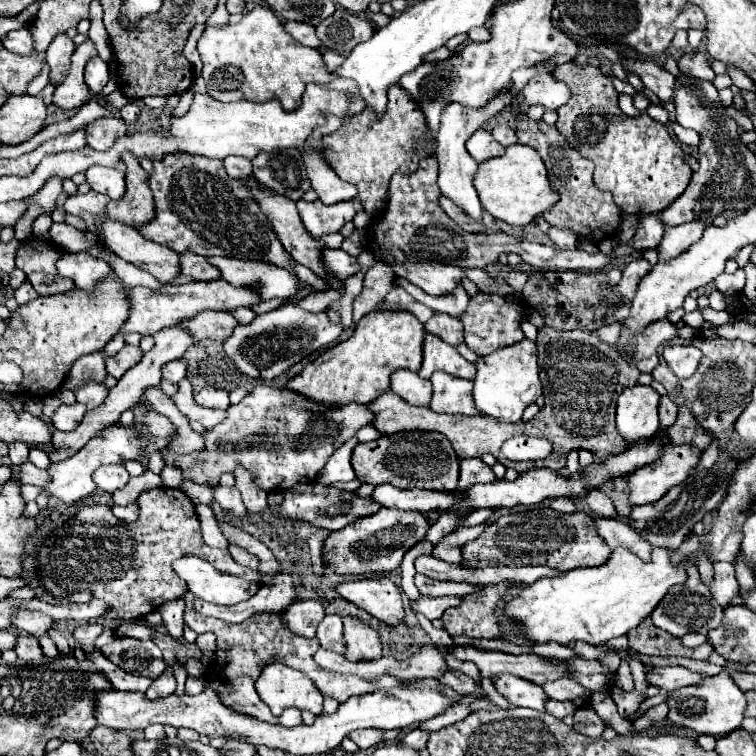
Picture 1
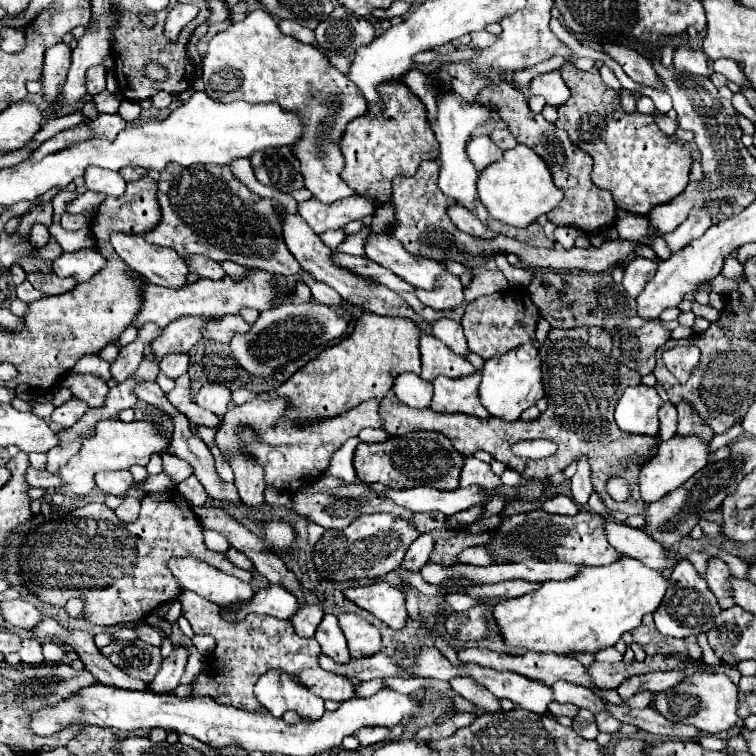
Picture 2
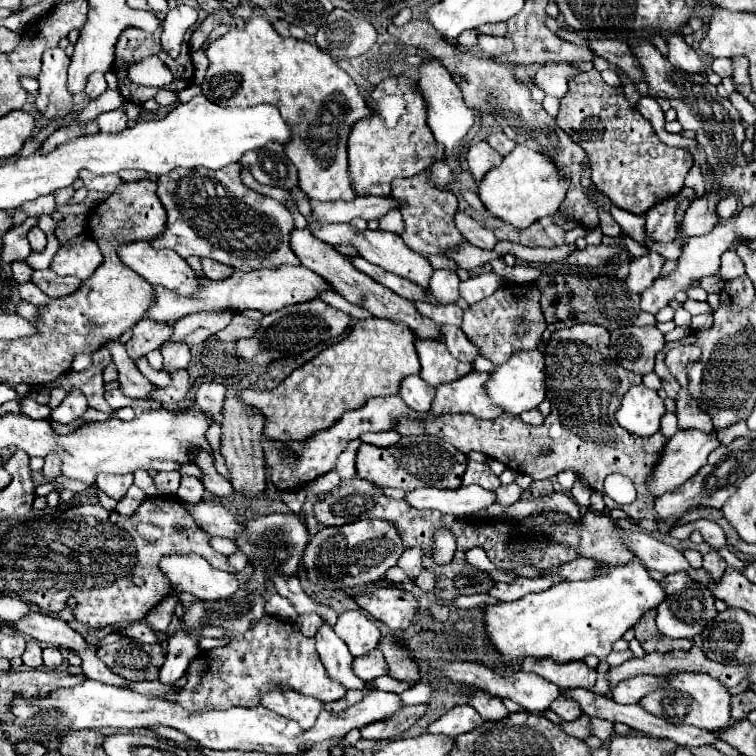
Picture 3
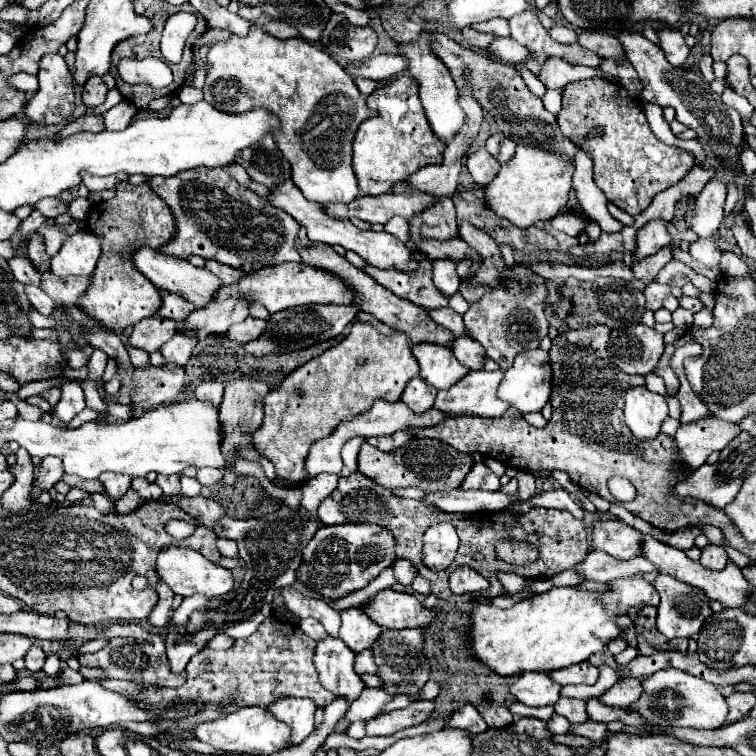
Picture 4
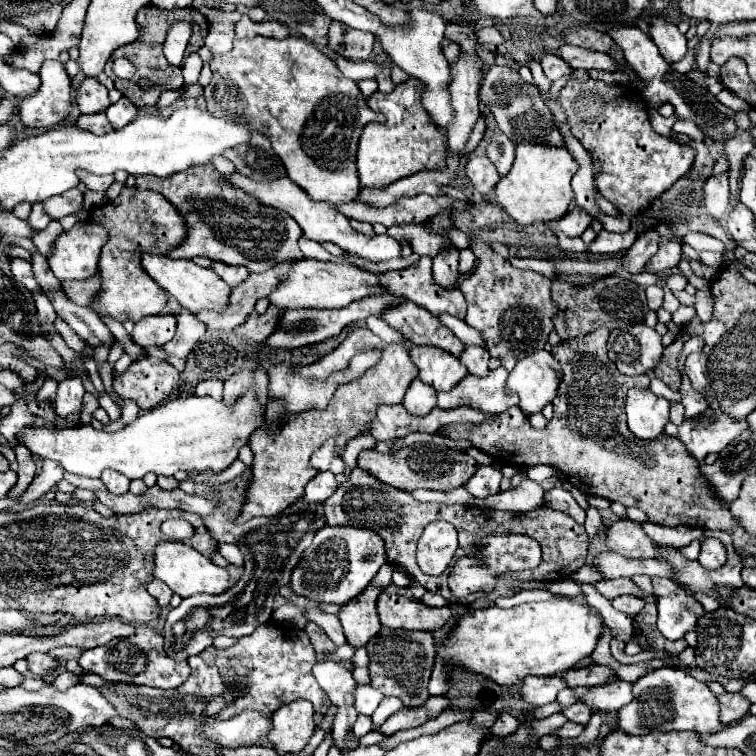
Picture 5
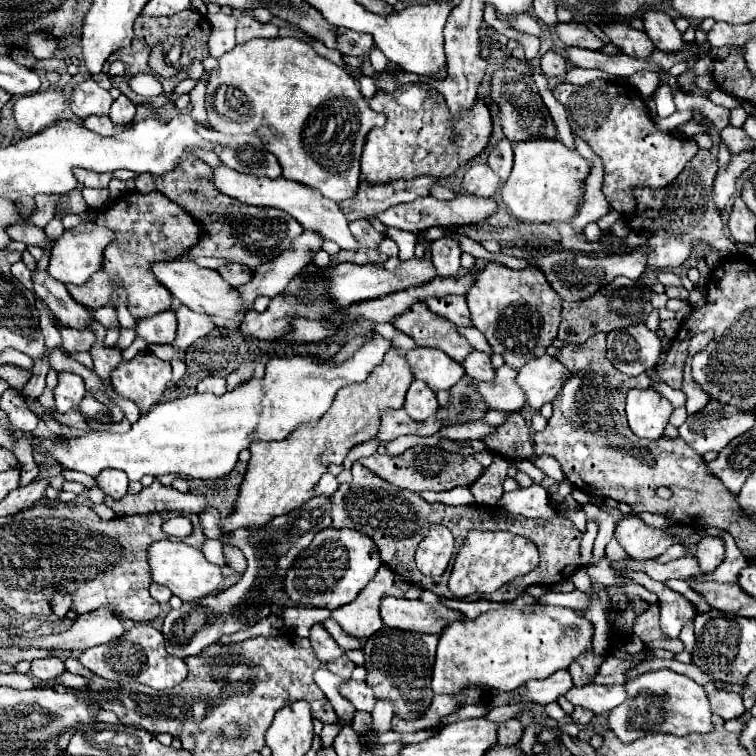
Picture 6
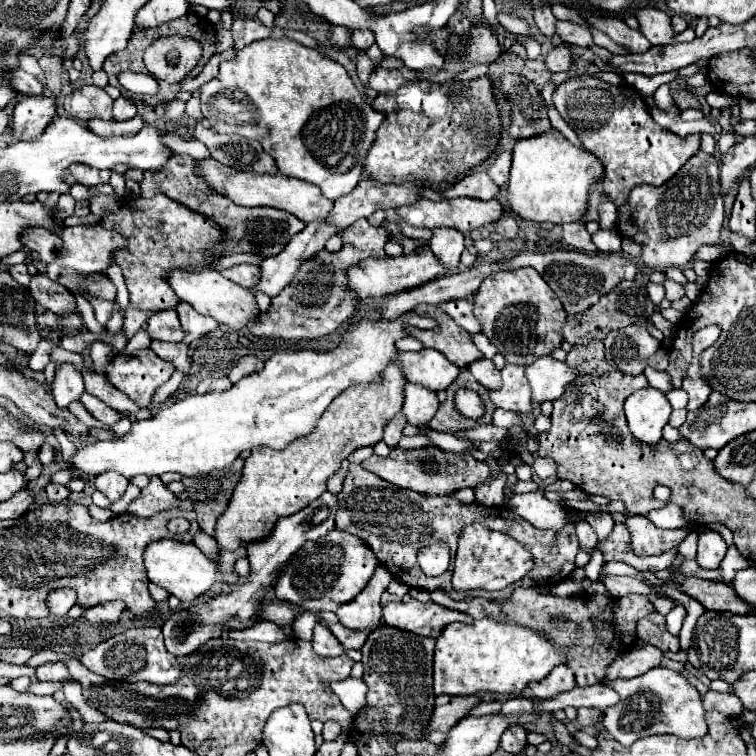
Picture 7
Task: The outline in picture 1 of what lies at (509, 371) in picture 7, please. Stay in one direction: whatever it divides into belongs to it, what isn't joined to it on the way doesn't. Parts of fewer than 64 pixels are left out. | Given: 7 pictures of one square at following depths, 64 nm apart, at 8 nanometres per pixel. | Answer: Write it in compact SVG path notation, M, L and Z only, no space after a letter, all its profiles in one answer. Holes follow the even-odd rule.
M436 372L430 378L434 386L434 396L430 408L434 412L448 412L448 414L466 414L476 416L482 414L472 398L472 380L466 378L452 378L446 372Z

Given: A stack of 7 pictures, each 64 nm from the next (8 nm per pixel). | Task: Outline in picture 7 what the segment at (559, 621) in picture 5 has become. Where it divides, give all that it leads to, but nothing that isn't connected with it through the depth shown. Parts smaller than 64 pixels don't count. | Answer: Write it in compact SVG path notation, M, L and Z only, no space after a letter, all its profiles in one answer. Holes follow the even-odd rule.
M490 618L476 620L472 624L452 622L434 648L434 692L464 696L476 692L500 692L520 696L522 690L536 680L542 680L550 670L564 662L564 652L556 652L542 636L532 630L502 624Z

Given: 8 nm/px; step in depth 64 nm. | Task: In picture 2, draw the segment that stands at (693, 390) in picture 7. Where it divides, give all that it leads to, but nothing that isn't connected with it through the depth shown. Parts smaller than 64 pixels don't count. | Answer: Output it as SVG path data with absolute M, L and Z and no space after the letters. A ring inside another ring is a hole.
M686 400L676 404L676 410L678 410L678 436L696 434L702 440L712 440L714 436L712 428L694 412L694 408Z

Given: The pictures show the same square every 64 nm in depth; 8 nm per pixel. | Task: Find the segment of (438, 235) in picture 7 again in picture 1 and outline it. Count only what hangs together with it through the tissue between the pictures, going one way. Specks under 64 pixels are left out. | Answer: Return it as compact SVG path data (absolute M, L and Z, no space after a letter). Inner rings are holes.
M400 280L400 286L402 286L412 298L416 298L416 300L422 302L422 304L426 304L428 308L432 308L432 310L436 310L436 312L450 314L450 316L454 316L454 318L460 318L460 316L464 314L464 308L468 306L468 300L470 300L470 296L466 294L466 290L464 290L460 284L454 288L452 294L444 294L444 296L430 296L430 294L426 294L426 292L420 290L420 288L416 288L416 286L412 286L412 284L406 284L406 280Z

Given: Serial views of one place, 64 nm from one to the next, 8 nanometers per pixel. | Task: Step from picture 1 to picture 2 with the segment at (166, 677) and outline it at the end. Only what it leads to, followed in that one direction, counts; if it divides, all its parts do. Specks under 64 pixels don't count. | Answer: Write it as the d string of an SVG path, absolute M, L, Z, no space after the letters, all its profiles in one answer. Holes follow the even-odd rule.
M182 646L172 650L170 656L162 660L162 668L160 668L160 672L156 674L156 678L152 682L152 692L164 694L168 690L174 690L180 682L180 676L184 674L184 666L186 666L188 656L190 656L190 652L184 650Z

